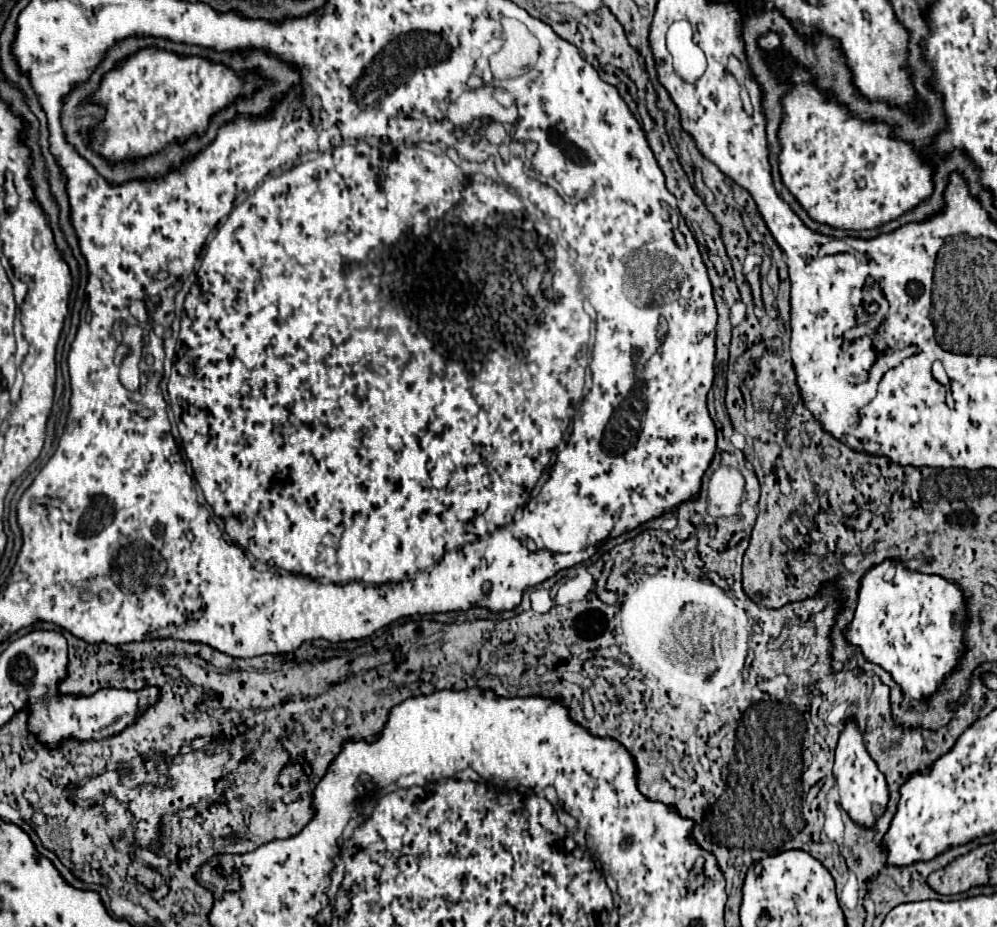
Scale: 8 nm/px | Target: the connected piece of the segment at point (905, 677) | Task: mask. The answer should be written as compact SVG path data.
M885 558L881 564L869 568L861 578L855 616L845 630L845 640L849 646L859 648L865 660L887 670L901 688L903 698L921 702L931 700L939 692L943 680L957 670L967 648L963 640L967 624L967 598L957 582L947 580L939 574L923 574L917 570L909 570L905 562Z

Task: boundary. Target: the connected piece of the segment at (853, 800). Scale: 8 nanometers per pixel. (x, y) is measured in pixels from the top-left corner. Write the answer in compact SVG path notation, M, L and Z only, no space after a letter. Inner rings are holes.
M847 722L845 730L841 732L837 752L835 752L835 766L833 776L839 790L839 806L849 814L849 818L859 824L861 828L873 828L879 816L885 812L889 802L889 786L885 776L879 772L875 760L869 756L861 732L857 730L855 722Z

